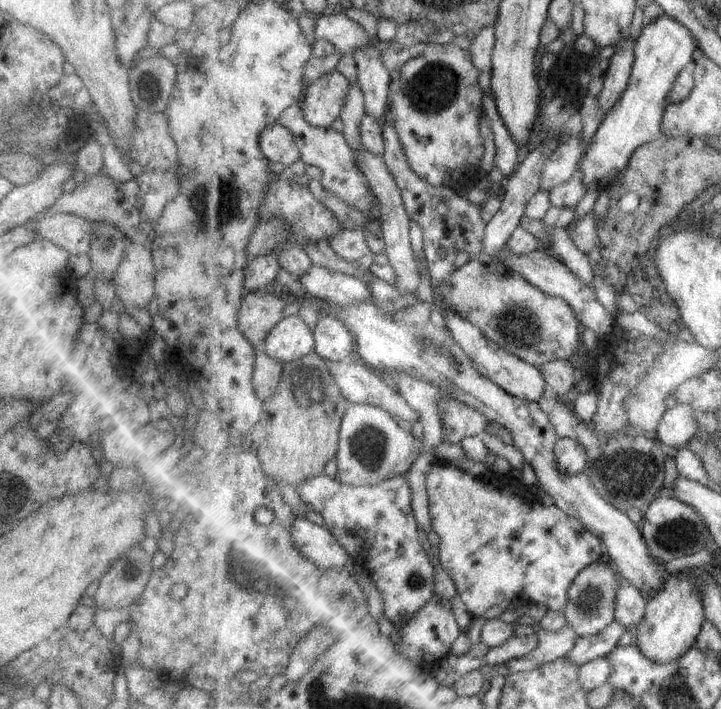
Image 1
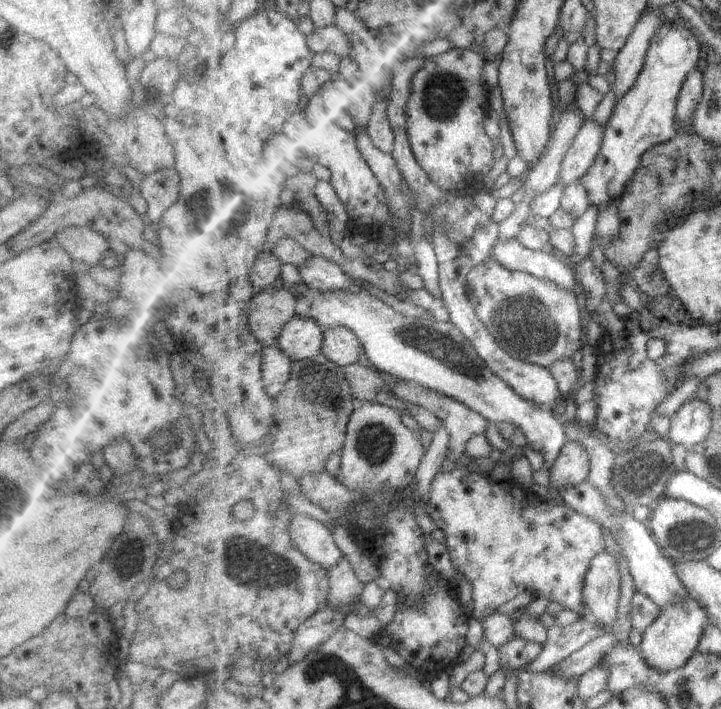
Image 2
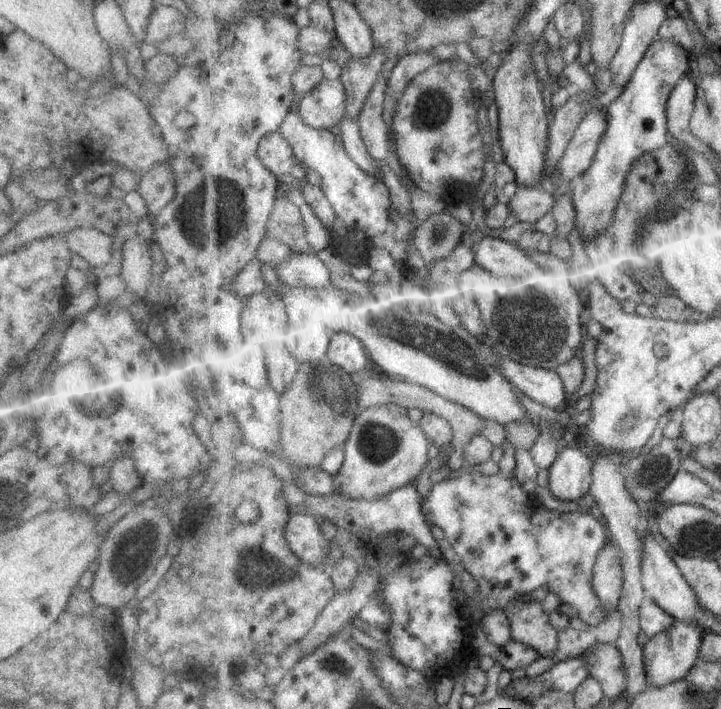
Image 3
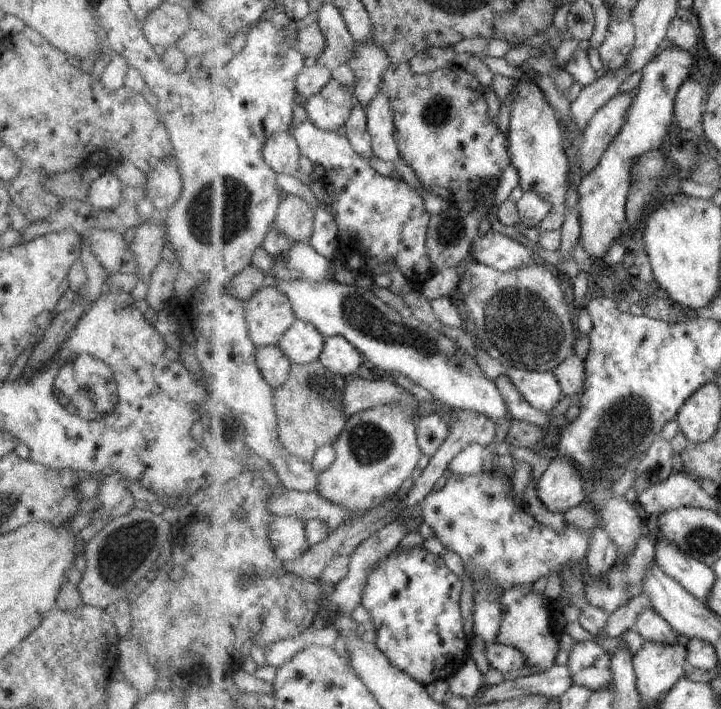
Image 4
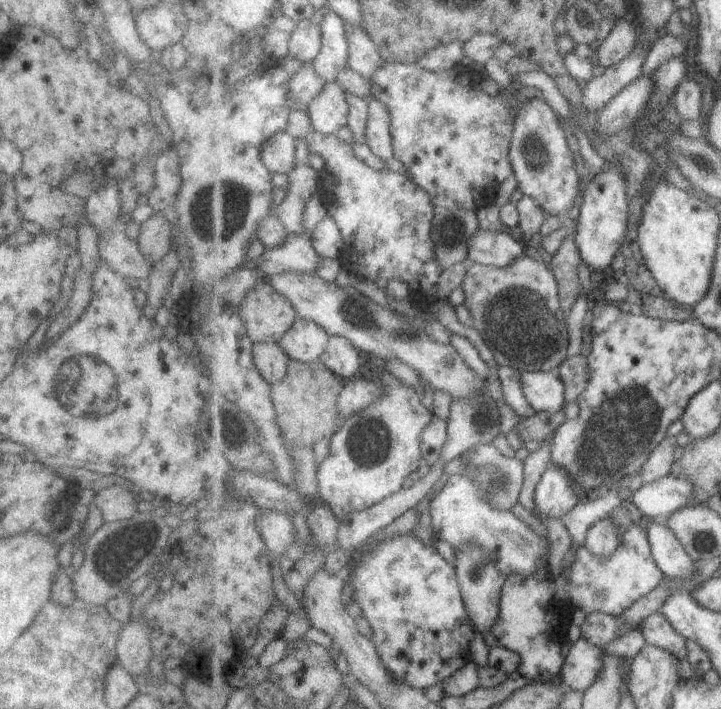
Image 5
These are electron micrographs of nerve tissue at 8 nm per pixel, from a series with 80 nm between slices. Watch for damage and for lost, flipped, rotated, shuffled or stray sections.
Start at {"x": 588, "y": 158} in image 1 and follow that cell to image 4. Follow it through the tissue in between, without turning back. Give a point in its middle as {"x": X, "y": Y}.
{"x": 603, "y": 193}

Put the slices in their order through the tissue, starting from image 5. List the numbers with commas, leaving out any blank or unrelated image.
5, 4, 3, 2, 1

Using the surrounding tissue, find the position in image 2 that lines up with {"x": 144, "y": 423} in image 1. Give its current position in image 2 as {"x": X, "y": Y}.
{"x": 152, "y": 422}

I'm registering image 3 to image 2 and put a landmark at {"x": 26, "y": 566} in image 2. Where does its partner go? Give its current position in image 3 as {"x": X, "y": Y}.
{"x": 30, "y": 568}

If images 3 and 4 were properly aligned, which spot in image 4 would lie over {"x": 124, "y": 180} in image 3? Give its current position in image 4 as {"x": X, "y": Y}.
{"x": 131, "y": 178}

